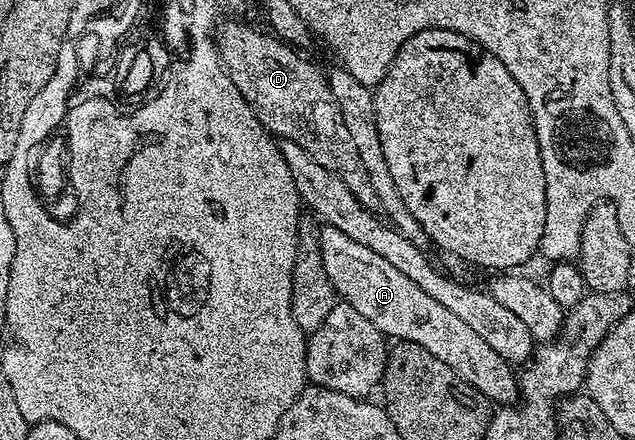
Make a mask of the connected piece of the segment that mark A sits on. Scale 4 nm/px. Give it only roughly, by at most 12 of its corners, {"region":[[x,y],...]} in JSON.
{"region":[[321,225],[337,295],[385,339],[422,344],[490,402],[518,374],[371,248]]}

